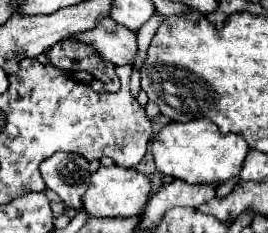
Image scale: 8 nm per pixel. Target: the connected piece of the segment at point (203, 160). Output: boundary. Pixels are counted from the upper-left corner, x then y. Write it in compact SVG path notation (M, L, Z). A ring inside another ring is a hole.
M195 119L189 123L171 121L153 137L151 151L155 157L155 165L161 173L183 179L191 185L207 185L225 183L231 177L239 177L243 161L249 153L249 145L243 135L235 133L223 135L215 123L207 119Z

